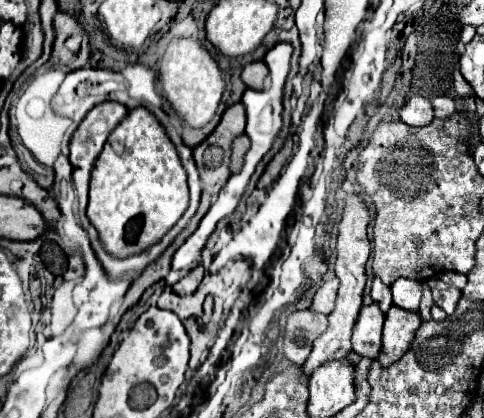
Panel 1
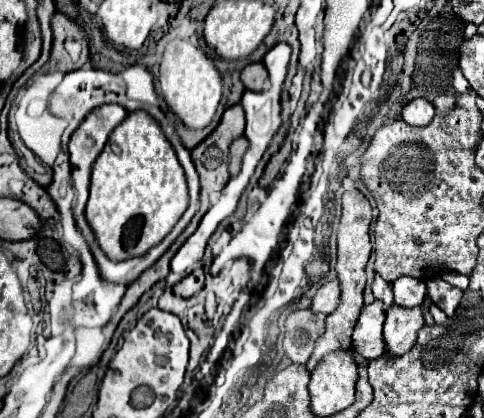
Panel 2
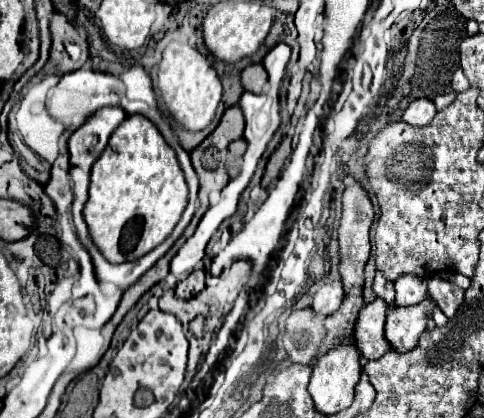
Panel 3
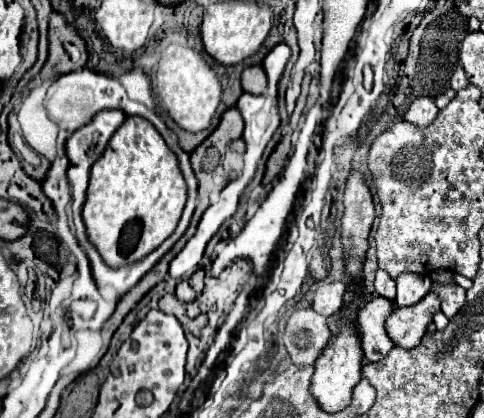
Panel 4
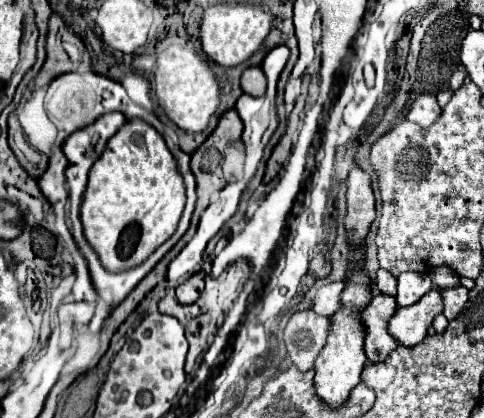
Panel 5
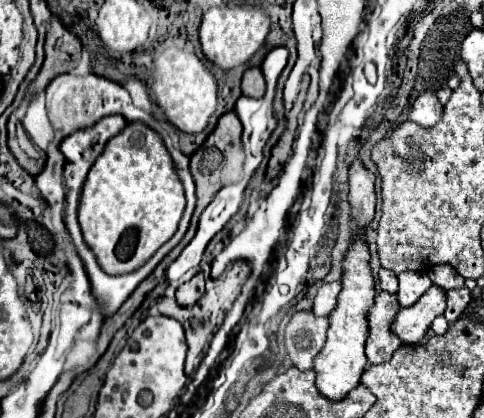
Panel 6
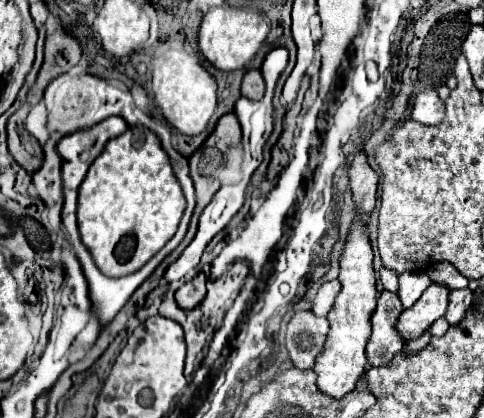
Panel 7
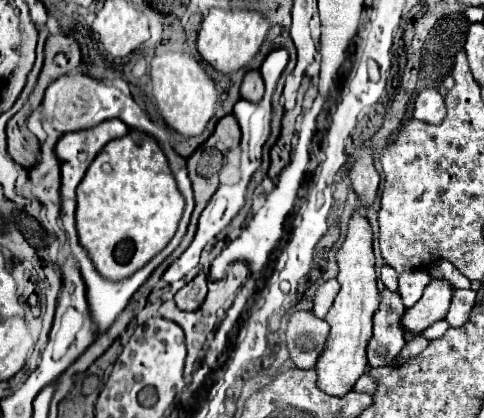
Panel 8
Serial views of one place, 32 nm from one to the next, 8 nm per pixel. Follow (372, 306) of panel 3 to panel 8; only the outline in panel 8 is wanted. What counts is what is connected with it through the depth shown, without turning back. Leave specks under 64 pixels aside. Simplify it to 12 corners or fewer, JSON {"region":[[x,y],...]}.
{"region":[[382,290],[370,366],[386,366],[406,344],[398,292]]}

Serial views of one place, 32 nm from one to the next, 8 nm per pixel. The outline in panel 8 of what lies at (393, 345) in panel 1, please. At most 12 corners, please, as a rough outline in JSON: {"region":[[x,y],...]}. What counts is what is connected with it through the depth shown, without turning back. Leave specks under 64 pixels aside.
{"region":[[432,278],[420,302],[404,312],[404,330],[416,334],[444,320],[454,286]]}

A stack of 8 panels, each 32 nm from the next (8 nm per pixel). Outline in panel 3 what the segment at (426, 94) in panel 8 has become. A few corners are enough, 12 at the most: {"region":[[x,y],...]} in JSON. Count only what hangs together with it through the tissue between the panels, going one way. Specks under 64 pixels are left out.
{"region":[[428,98],[410,102],[402,120],[412,126],[428,126],[436,116]]}

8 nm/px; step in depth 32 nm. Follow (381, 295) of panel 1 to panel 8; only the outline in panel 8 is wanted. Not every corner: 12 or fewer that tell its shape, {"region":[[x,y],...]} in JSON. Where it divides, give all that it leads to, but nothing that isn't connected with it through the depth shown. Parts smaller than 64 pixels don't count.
{"region":[[382,266],[380,280],[388,290],[398,290],[398,274],[392,266]]}

